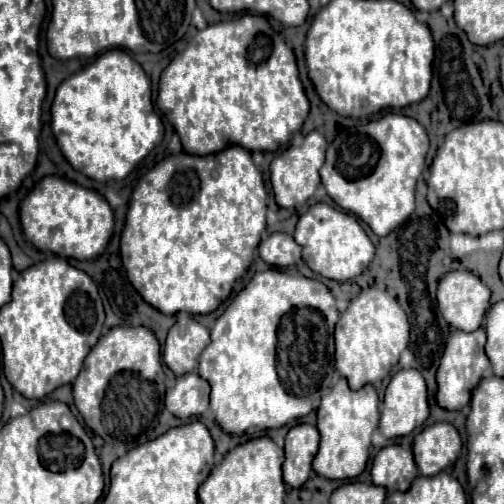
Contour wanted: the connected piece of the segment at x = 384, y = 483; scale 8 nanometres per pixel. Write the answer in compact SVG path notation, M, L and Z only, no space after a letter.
M392 444L382 448L372 462L372 484L390 490L408 490L418 476L418 468L410 450Z

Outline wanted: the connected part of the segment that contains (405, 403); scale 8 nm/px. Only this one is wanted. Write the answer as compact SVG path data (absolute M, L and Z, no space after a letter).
M400 370L388 384L380 410L378 430L384 438L406 436L428 418L426 382L418 370Z

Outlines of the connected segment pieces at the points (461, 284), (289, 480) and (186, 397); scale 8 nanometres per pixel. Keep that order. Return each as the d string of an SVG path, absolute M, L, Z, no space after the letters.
M454 270L440 280L436 302L442 318L452 328L474 332L482 326L484 314L490 306L490 290L472 272Z
M296 424L286 434L286 460L284 460L284 482L292 488L300 488L310 474L310 464L318 452L318 430L310 424Z
M184 374L166 392L164 404L176 418L200 416L208 410L210 384L198 374Z

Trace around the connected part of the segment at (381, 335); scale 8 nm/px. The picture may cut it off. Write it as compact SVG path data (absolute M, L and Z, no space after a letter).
M366 288L360 292L358 298L350 302L346 312L340 314L340 320L334 330L334 344L336 344L336 370L348 380L352 390L360 390L366 384L374 384L386 378L402 350L408 346L410 324L400 308L398 300L390 296L386 290Z

